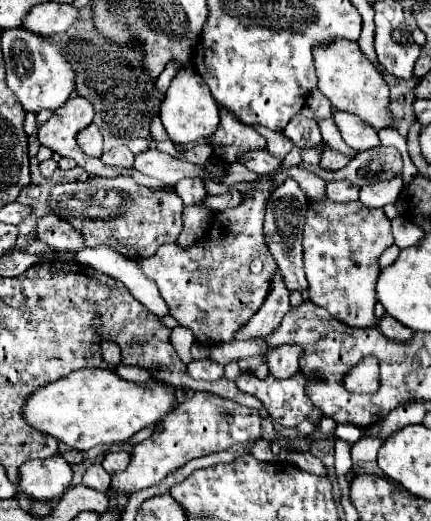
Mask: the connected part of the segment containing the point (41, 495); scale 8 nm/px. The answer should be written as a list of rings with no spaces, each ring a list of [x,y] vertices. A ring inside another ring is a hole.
[[[61,455],[27,461],[25,465],[21,465],[19,473],[21,487],[17,495],[25,495],[31,499],[35,497],[41,501],[63,495],[73,481],[73,469]]]

